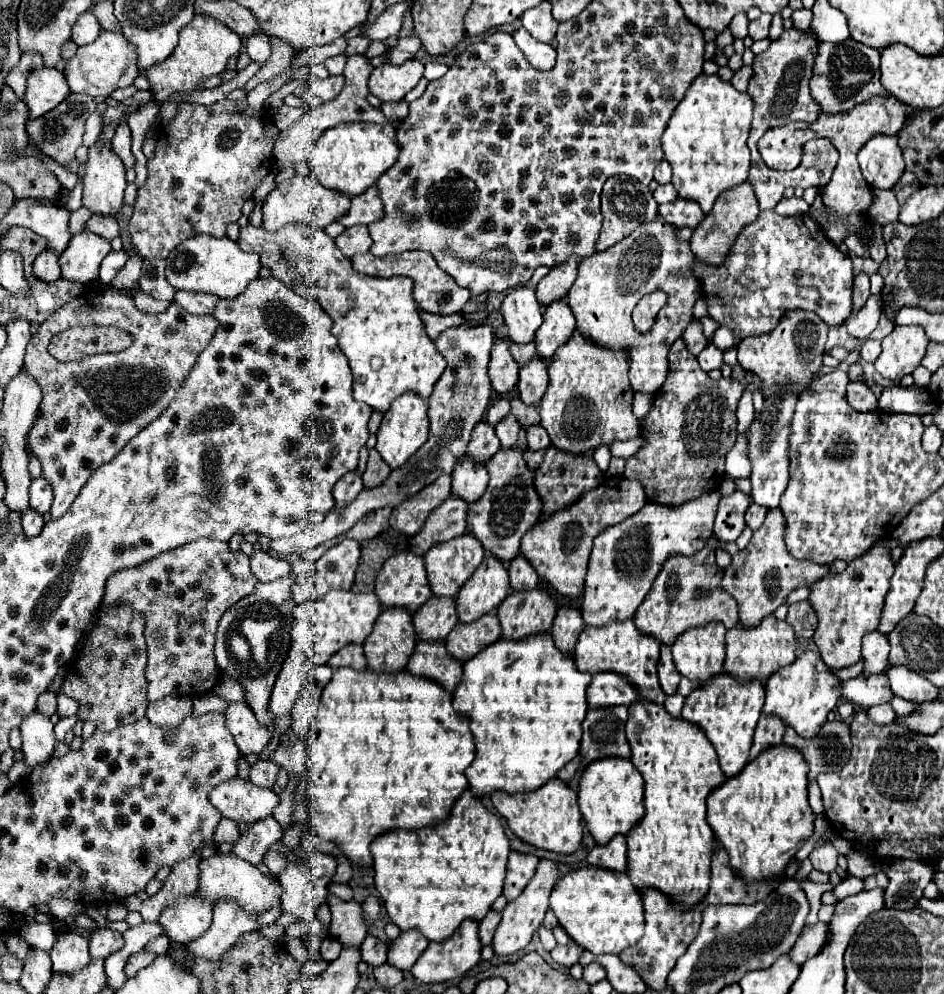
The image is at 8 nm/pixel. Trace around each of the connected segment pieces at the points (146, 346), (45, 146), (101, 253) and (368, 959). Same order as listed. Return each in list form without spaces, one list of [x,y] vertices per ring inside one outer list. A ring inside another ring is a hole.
[[[103,289],[99,293],[87,293],[79,299],[69,301],[61,309],[57,309],[45,323],[39,325],[37,333],[27,345],[25,355],[25,371],[37,381],[37,385],[43,391],[43,401],[39,407],[39,417],[29,433],[29,449],[35,457],[39,457],[43,465],[43,477],[53,487],[53,505],[51,505],[51,517],[59,519],[65,515],[73,503],[73,499],[79,495],[81,487],[87,483],[89,475],[103,463],[109,463],[123,447],[125,443],[135,437],[149,421],[157,419],[163,409],[175,399],[177,389],[193,369],[199,353],[209,345],[211,337],[215,335],[219,323],[213,315],[191,315],[177,303],[171,303],[165,313],[143,313],[135,307],[133,297],[127,293],[121,293],[117,289]],[[71,325],[103,325],[103,327],[119,327],[131,335],[131,347],[125,351],[117,351],[111,355],[117,357],[97,357],[89,355],[81,361],[71,363],[59,363],[53,359],[47,351],[49,341],[53,335],[65,331]]]
[[[71,93],[63,99],[61,105],[57,105],[53,111],[47,111],[43,119],[29,119],[27,121],[27,133],[33,139],[33,143],[51,159],[57,163],[69,163],[75,159],[75,149],[83,141],[83,125],[87,117],[95,111],[95,101],[89,95],[77,95]]]
[[[89,231],[75,233],[67,245],[67,251],[61,253],[59,265],[63,279],[89,283],[99,277],[99,263],[111,251],[111,243],[91,235]]]
[[[367,935],[361,945],[361,959],[373,967],[383,965],[387,961],[387,945],[381,943],[377,937]]]

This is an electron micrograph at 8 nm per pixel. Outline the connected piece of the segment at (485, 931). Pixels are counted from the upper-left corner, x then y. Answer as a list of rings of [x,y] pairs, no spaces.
[[[489,911],[489,915],[485,915],[485,919],[479,923],[479,941],[483,943],[483,947],[491,945],[491,939],[493,939],[493,933],[495,933],[499,921],[501,921],[501,913]]]

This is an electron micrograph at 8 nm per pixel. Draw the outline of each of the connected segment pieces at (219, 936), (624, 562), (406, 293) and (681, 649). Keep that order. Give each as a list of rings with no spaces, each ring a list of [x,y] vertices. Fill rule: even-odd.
[[[217,901],[213,907],[213,923],[211,927],[195,941],[187,943],[187,951],[193,957],[203,957],[209,961],[223,959],[223,955],[233,949],[237,939],[243,933],[255,931],[257,915],[243,911],[233,901]]]
[[[713,491],[679,507],[645,503],[639,513],[623,523],[607,527],[595,539],[589,557],[581,603],[583,621],[593,627],[603,627],[609,621],[633,619],[665,561],[675,555],[691,557],[705,547],[707,539],[713,535],[713,515],[717,515],[719,499],[719,491]]]
[[[301,223],[285,225],[275,233],[269,233],[263,227],[247,225],[241,229],[237,245],[247,253],[257,253],[261,257],[261,265],[271,271],[271,277],[281,279],[297,295],[305,295],[309,299],[315,299],[317,295],[319,305],[333,319],[333,335],[339,339],[339,347],[349,359],[355,377],[353,397],[357,401],[367,403],[373,411],[385,413],[393,399],[403,393],[413,391],[415,395],[421,395],[421,399],[427,399],[431,395],[433,385],[439,381],[447,367],[447,361],[423,331],[423,323],[417,313],[417,303],[413,299],[413,283],[407,277],[377,279],[353,271],[351,261],[335,247],[335,241],[325,231],[311,229]]]
[[[707,623],[705,627],[689,629],[687,633],[683,633],[671,647],[675,669],[683,677],[701,683],[711,679],[713,675],[719,675],[723,671],[723,661],[725,661],[725,631],[727,629],[721,623]]]

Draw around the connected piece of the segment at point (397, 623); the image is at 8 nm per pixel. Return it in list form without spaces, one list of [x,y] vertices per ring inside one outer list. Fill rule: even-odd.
[[[385,609],[363,645],[367,667],[371,671],[389,675],[403,671],[415,645],[417,639],[411,613],[401,609]]]

